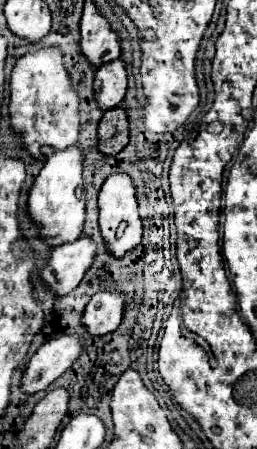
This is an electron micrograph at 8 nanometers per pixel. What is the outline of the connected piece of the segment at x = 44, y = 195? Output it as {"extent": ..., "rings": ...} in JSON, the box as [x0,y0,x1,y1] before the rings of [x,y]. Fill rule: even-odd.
{"extent":[28,145,86,247],"rings":[[[78,145],[66,147],[62,151],[50,151],[46,155],[46,163],[36,177],[30,197],[28,197],[28,213],[40,225],[40,235],[54,247],[60,243],[74,241],[80,237],[86,217],[86,201],[84,201],[84,151]]]}

